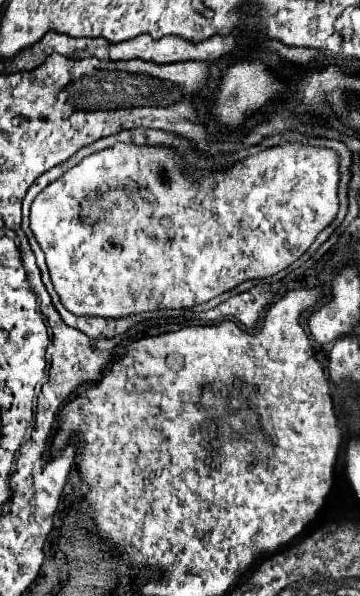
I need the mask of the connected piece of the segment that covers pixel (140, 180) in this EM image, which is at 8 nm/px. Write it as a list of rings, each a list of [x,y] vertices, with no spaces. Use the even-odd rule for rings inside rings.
[[[117,143],[109,149],[97,151],[89,157],[85,157],[79,165],[71,167],[65,171],[57,181],[49,183],[31,203],[31,231],[39,243],[39,247],[45,253],[49,275],[55,287],[55,293],[59,295],[63,307],[75,315],[89,315],[89,317],[127,317],[133,313],[143,313],[143,311],[157,311],[157,309],[181,309],[181,307],[193,307],[197,303],[205,303],[235,285],[249,281],[249,279],[261,279],[261,277],[271,277],[285,267],[289,267],[293,261],[297,261],[309,245],[315,241],[315,237],[333,221],[339,209],[339,199],[337,199],[337,183],[339,183],[339,159],[331,149],[321,149],[321,147],[309,147],[309,145],[299,145],[299,143],[287,143],[271,149],[263,149],[255,157],[247,157],[241,163],[235,163],[231,169],[221,171],[221,173],[209,173],[203,177],[183,177],[179,171],[181,157],[173,153],[173,149],[167,147],[137,147],[137,145],[125,145]],[[107,189],[119,189],[123,191],[121,199],[113,203],[107,211],[101,211],[101,217],[95,219],[93,223],[85,223],[81,217],[81,205],[85,199],[93,197],[95,203],[101,203],[101,195]]]

